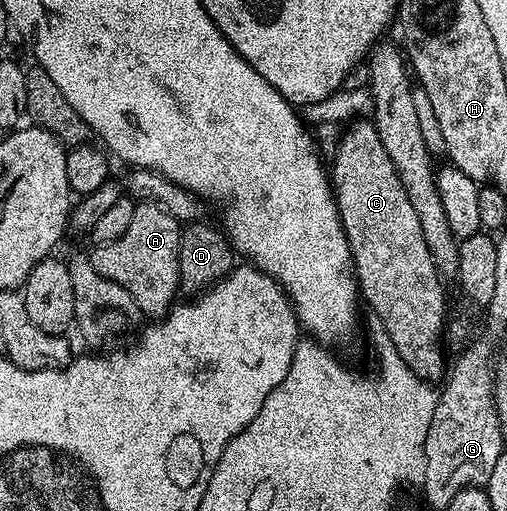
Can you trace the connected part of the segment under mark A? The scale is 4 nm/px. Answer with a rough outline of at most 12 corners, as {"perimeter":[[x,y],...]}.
{"perimeter":[[137,203],[94,269],[163,317],[180,291],[179,221]]}

